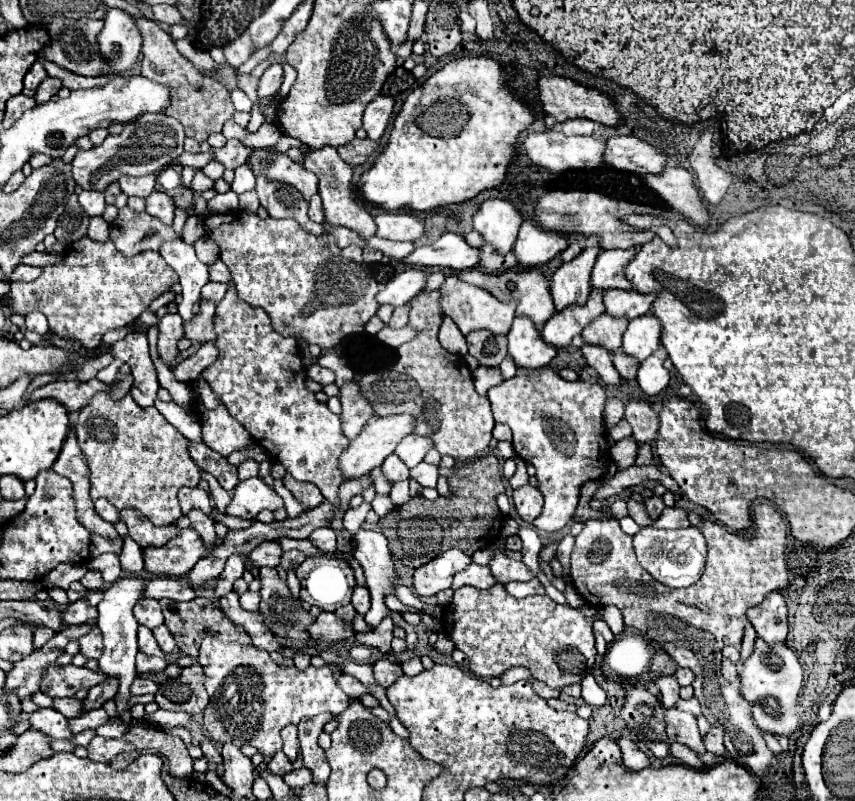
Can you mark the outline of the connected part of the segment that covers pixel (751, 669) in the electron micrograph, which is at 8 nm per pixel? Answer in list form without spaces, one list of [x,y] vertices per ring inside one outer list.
[[[760,640],[760,648],[756,648],[748,660],[744,660],[740,676],[740,694],[744,696],[746,702],[752,704],[752,718],[756,726],[766,732],[790,736],[798,728],[800,720],[796,716],[796,698],[800,694],[800,688],[802,688],[800,660],[796,658],[796,654],[792,654],[792,650],[784,642],[766,646]]]

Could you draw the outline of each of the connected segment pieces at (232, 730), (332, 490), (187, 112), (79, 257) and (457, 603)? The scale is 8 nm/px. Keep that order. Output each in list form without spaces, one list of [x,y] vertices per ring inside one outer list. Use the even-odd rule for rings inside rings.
[[[208,636],[202,646],[200,646],[200,664],[204,668],[204,686],[206,692],[210,694],[210,704],[204,710],[204,728],[210,734],[212,740],[216,742],[232,742],[236,746],[252,744],[260,752],[266,754],[266,760],[254,770],[254,779],[259,777],[259,770],[270,762],[272,754],[282,748],[282,738],[280,730],[288,724],[298,724],[304,716],[316,716],[320,712],[330,712],[330,714],[340,714],[348,708],[350,698],[338,688],[334,672],[330,666],[314,668],[308,666],[306,670],[298,670],[296,666],[278,666],[272,662],[270,654],[264,650],[256,650],[254,646],[244,646],[244,644],[232,644],[232,642],[220,642],[212,636]]]
[[[234,286],[216,306],[216,334],[220,358],[202,372],[212,392],[272,460],[280,462],[296,480],[316,484],[324,500],[336,504],[338,486],[344,482],[338,460],[348,440],[340,430],[340,416],[332,414],[326,404],[320,404],[306,390],[306,370],[302,368],[296,340],[280,336],[272,328],[268,314],[240,300]]]
[[[138,18],[138,28],[142,32],[144,44],[142,44],[142,74],[148,80],[156,80],[160,84],[168,84],[172,88],[172,104],[164,108],[168,116],[174,116],[176,120],[182,122],[186,136],[194,138],[196,142],[204,142],[212,132],[222,132],[224,122],[228,122],[236,108],[230,100],[230,92],[224,84],[216,82],[214,78],[198,72],[178,50],[174,48],[174,42],[170,36],[152,20]]]
[[[84,236],[70,244],[66,252],[62,262],[46,266],[34,282],[11,282],[10,292],[4,297],[8,298],[7,307],[12,313],[28,314],[38,310],[46,314],[54,334],[74,338],[86,350],[98,348],[108,330],[132,324],[152,300],[178,282],[176,270],[152,250],[128,258],[120,254],[110,240],[94,242]]]
[[[500,582],[488,590],[458,588],[442,620],[444,632],[470,658],[470,670],[480,678],[500,678],[506,670],[524,666],[550,688],[564,688],[580,682],[596,658],[592,624],[582,610],[560,606],[548,596],[514,598]]]

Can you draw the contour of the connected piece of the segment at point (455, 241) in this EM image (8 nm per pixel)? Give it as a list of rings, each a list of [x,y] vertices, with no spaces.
[[[448,232],[434,244],[416,248],[408,258],[404,258],[404,262],[410,266],[444,266],[452,270],[466,270],[478,266],[480,250],[470,246],[464,236]]]

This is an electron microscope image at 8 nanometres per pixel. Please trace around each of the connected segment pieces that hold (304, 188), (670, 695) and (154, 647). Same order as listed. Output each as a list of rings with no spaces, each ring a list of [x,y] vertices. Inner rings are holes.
[[[270,148],[254,150],[254,154],[248,160],[248,166],[254,170],[254,174],[264,174],[270,180],[292,184],[304,194],[306,200],[310,200],[318,192],[318,178],[314,172],[290,160],[286,154],[278,154]]]
[[[660,676],[660,678],[656,678],[656,686],[658,686],[658,690],[660,690],[660,694],[662,694],[662,704],[664,704],[664,708],[674,708],[674,704],[678,702],[678,690],[680,690],[680,686],[678,686],[678,682],[676,682],[676,678],[674,676]]]
[[[144,626],[138,628],[138,646],[140,646],[140,652],[144,652],[148,656],[160,656],[160,658],[166,656],[164,652],[160,652],[160,646],[156,644],[156,638],[154,638],[152,630],[148,630]]]

